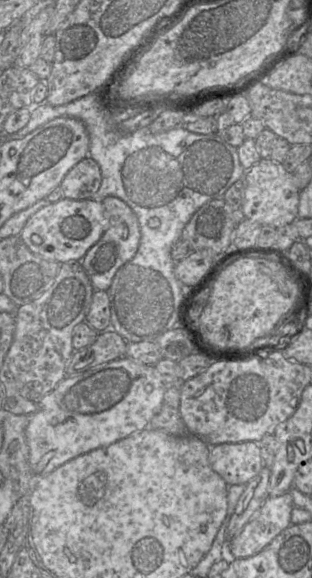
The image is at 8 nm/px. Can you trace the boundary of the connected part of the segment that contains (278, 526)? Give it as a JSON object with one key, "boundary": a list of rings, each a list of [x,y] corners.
{"boundary":[[[290,493],[268,497],[255,516],[229,542],[234,558],[248,558],[261,552],[277,535],[291,525],[294,507]]]}

